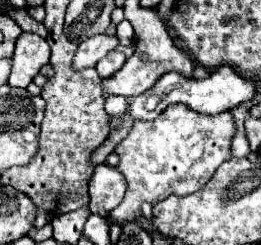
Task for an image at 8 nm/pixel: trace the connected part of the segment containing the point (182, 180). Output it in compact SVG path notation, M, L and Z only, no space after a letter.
M171 105L153 121L135 121L131 133L117 145L117 169L127 179L127 193L117 209L111 211L115 223L135 221L141 213L141 201L155 203L171 193L189 195L199 191L215 173L215 169L231 159L231 141L235 137L235 121L229 111L219 115L199 115L187 105Z

